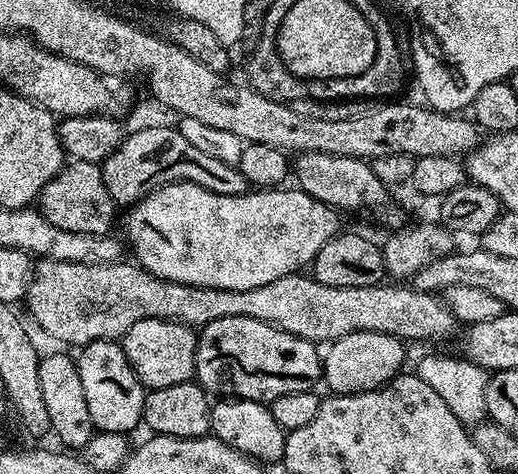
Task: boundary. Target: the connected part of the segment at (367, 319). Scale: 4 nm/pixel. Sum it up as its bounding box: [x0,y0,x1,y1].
[25,259,457,345]

